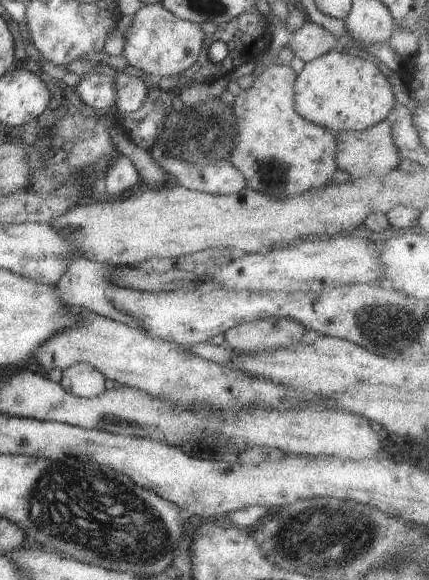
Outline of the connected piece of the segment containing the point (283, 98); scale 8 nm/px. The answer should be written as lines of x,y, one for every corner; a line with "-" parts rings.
280,61
266,67
256,79
252,87
241,91
240,95
232,101
231,109
236,119
237,135
235,145
231,150
231,162
244,175
246,188
256,193
266,193
272,199
284,199
298,193
304,193
312,187
328,187
333,182
334,174
340,167
336,163
337,135
334,137
330,129
322,129
314,123
308,123
297,112
295,107
296,73
289,64

